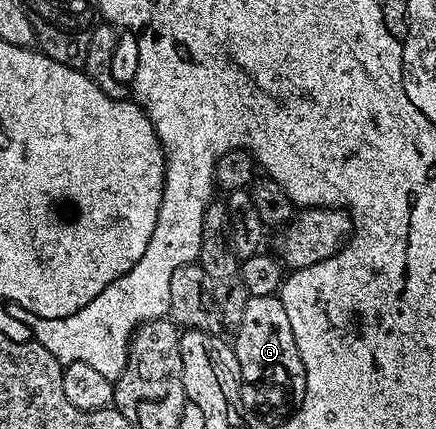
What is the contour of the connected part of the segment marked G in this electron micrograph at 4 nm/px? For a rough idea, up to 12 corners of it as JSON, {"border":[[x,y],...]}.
{"border":[[281,295],[249,297],[232,347],[268,403],[306,371]]}

